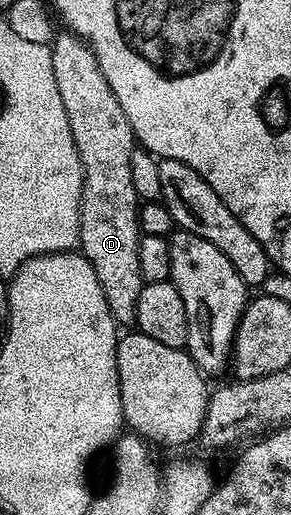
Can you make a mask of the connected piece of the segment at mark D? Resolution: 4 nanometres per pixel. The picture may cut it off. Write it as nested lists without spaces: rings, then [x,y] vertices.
[[[62,31],[55,36],[50,50],[52,55],[52,71],[56,71],[56,87],[60,90],[60,100],[64,103],[64,111],[68,111],[68,127],[72,127],[72,139],[76,143],[76,151],[80,155],[84,183],[82,184],[82,206],[80,207],[80,239],[78,244],[83,257],[87,257],[96,271],[96,279],[100,279],[100,287],[104,287],[104,299],[108,299],[108,311],[112,311],[115,322],[122,327],[133,326],[136,322],[136,303],[140,299],[140,291],[143,287],[142,276],[140,275],[140,255],[138,254],[138,205],[140,198],[136,187],[132,187],[132,155],[136,148],[136,138],[132,131],[132,123],[128,123],[128,115],[124,115],[124,107],[120,107],[120,99],[112,95],[112,87],[108,85],[108,79],[104,77],[104,71],[100,69],[100,63],[90,46],[69,31]]]

